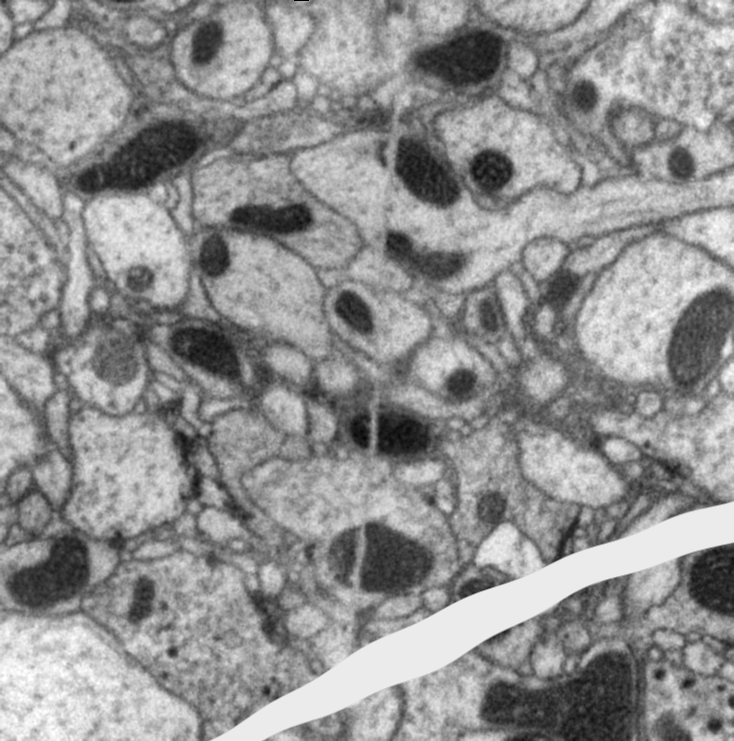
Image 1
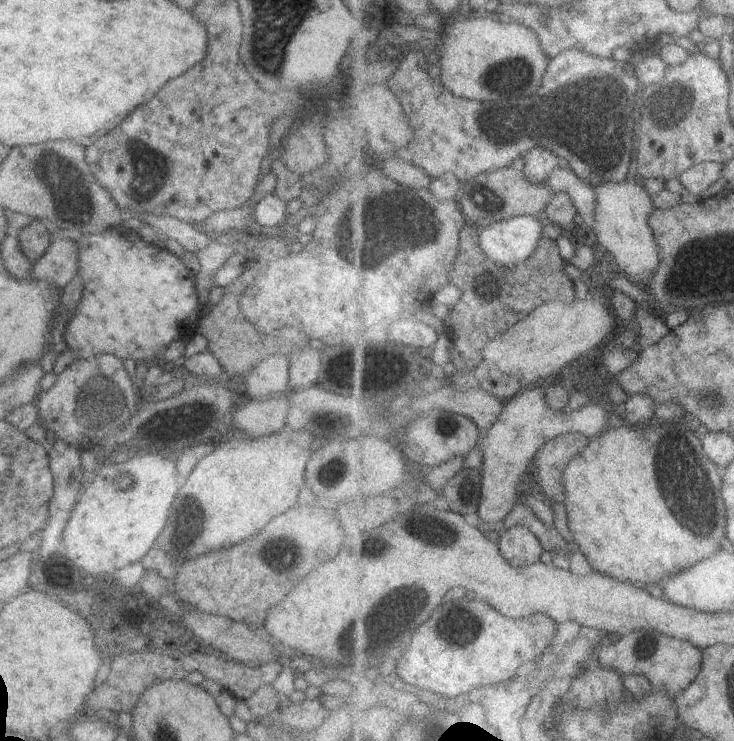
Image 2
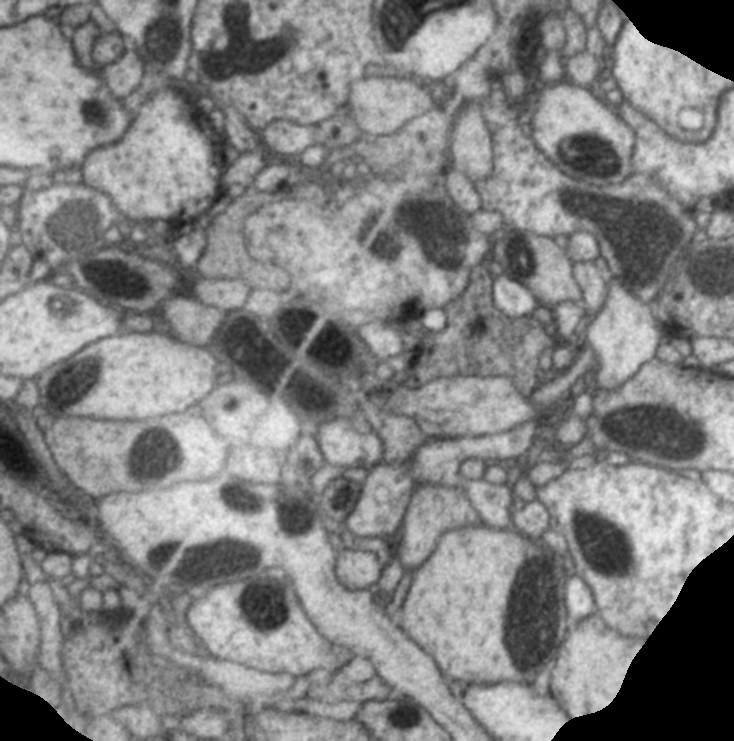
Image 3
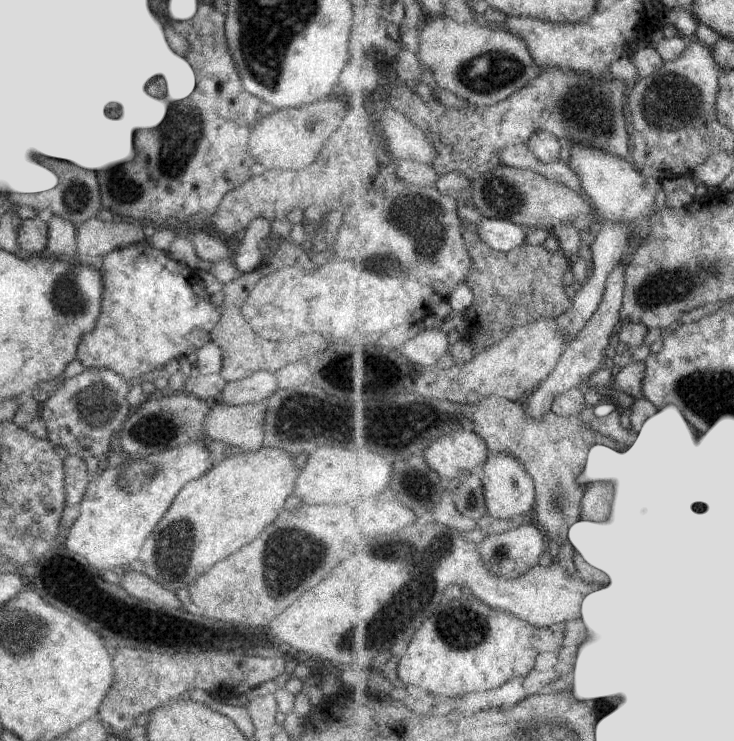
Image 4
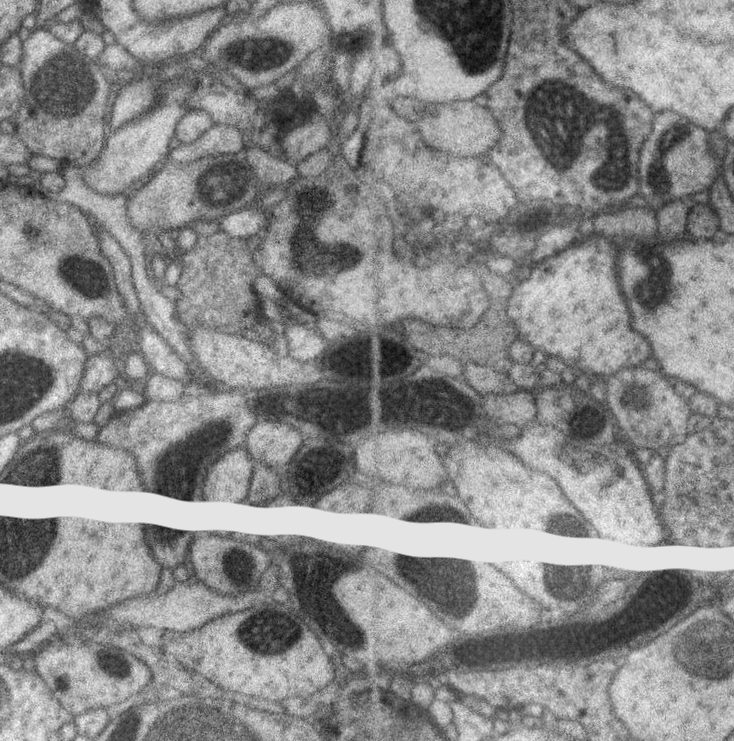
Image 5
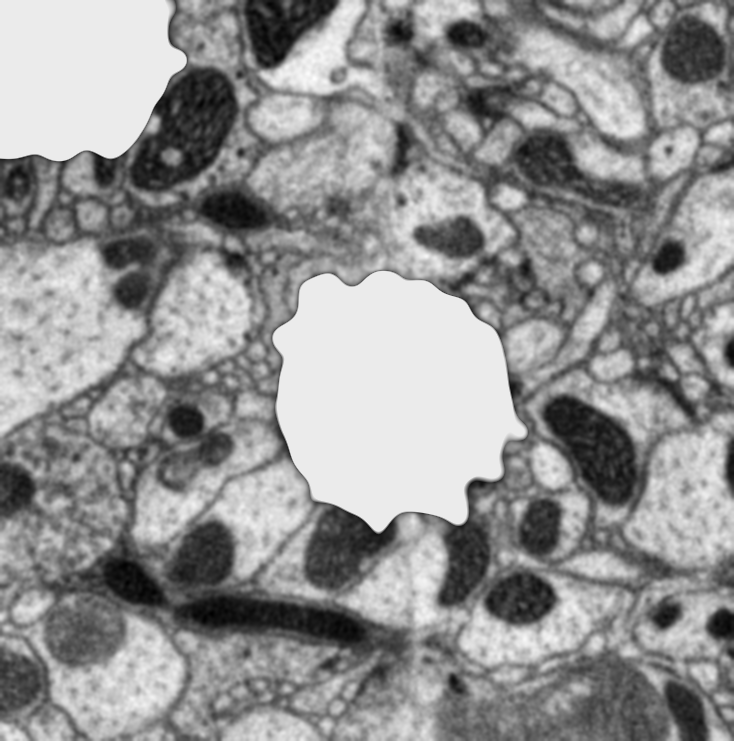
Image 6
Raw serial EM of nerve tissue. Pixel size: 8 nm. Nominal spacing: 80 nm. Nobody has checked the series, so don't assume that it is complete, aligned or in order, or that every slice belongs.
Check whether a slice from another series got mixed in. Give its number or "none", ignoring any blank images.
none

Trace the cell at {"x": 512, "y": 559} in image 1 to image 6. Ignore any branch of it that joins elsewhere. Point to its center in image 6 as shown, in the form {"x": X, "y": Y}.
{"x": 509, "y": 199}

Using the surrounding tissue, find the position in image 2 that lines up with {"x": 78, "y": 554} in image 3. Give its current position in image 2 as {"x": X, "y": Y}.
{"x": 275, "y": 682}

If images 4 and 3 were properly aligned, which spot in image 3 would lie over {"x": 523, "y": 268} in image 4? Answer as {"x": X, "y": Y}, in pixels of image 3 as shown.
{"x": 507, "y": 333}

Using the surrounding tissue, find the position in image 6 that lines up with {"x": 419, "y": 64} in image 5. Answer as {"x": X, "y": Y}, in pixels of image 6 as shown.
{"x": 336, "y": 55}

